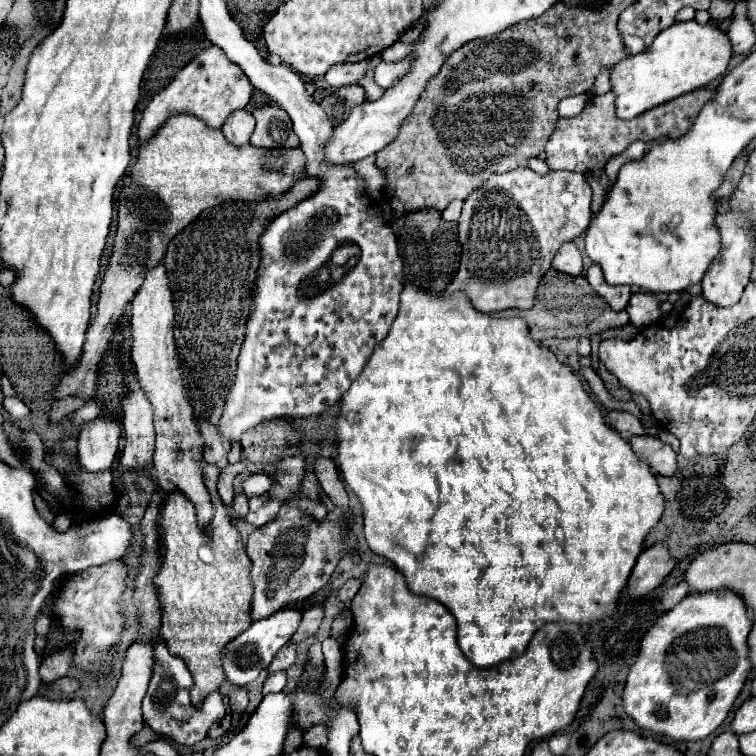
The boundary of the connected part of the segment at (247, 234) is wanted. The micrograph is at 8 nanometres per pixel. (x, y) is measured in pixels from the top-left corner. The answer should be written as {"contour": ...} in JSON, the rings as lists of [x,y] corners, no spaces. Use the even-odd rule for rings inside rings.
{"contour":[[[302,177],[280,197],[264,201],[226,201],[204,211],[168,245],[164,263],[170,273],[170,287],[176,309],[176,345],[184,361],[194,369],[200,381],[200,397],[192,403],[194,419],[210,419],[214,425],[224,407],[224,393],[232,387],[236,359],[244,341],[244,327],[252,307],[252,293],[260,265],[260,237],[270,223],[286,209],[296,207],[312,197],[320,187],[320,179]],[[210,409],[210,411],[208,411]]]}

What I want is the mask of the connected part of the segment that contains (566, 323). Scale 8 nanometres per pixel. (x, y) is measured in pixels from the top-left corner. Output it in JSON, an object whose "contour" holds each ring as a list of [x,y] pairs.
{"contour":[[[548,269],[548,273],[542,277],[538,289],[536,289],[536,301],[532,309],[518,311],[518,309],[508,309],[502,311],[502,317],[522,317],[528,321],[530,335],[534,341],[544,341],[552,337],[592,337],[596,333],[602,333],[610,327],[624,327],[628,323],[626,311],[614,313],[608,309],[608,303],[594,291],[586,291],[584,287],[590,287],[588,281],[572,275],[564,275],[560,271]]]}

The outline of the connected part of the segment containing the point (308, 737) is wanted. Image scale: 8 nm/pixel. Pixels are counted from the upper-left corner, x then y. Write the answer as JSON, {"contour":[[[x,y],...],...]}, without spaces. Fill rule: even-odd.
{"contour":[[[315,725],[314,727],[306,731],[306,733],[304,733],[304,743],[316,749],[323,749],[328,742],[326,733],[327,727],[325,725]]]}

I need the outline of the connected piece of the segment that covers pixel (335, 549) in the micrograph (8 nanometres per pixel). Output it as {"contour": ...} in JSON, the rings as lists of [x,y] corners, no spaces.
{"contour":[[[286,505],[284,513],[280,513],[276,521],[270,521],[268,525],[256,529],[248,537],[246,553],[252,561],[250,581],[254,585],[252,611],[250,611],[252,621],[264,619],[288,605],[308,599],[312,593],[316,593],[328,583],[344,551],[342,537],[348,531],[346,529],[348,519],[350,519],[350,511],[342,513],[338,507],[334,507],[328,513],[326,521],[318,523],[304,517],[298,509]]]}

